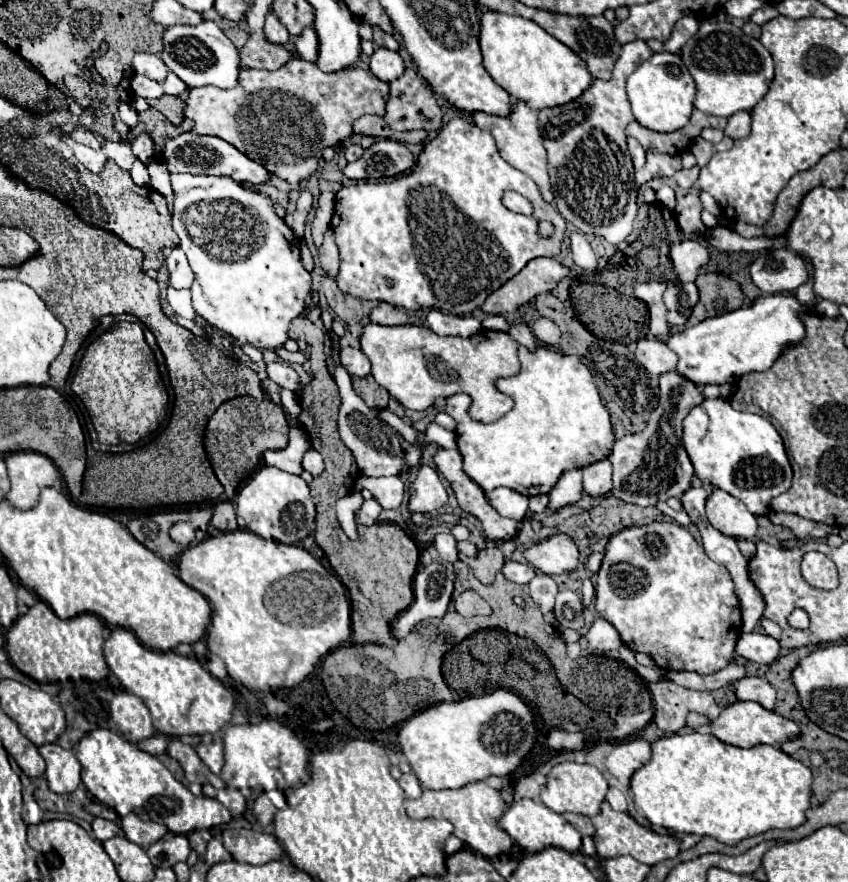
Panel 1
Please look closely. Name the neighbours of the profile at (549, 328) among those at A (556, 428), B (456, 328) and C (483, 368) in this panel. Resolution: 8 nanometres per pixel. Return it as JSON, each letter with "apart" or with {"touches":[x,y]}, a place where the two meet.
{"A":{"touches":[549,346]},"B":"apart","C":"apart"}

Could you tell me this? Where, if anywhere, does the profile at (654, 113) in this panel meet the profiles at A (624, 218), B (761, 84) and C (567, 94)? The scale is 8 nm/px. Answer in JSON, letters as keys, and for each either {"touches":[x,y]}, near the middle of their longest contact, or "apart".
{"A":{"touches":[625,85]},"B":{"touches":[691,77]},"C":"apart"}

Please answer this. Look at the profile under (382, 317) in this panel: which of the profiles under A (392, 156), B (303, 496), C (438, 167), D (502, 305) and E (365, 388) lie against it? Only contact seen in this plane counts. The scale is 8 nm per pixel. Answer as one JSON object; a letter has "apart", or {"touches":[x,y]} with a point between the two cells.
{"A":"apart","B":"apart","C":{"touches":[393,304]},"D":"apart","E":"apart"}

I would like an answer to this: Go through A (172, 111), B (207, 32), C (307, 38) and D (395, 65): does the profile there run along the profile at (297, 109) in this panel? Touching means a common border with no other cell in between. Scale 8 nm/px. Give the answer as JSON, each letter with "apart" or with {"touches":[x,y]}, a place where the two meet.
{"A":{"touches":[184,109]},"B":{"touches":[217,86]},"C":{"touches":[304,59]},"D":{"touches":[377,77]}}

